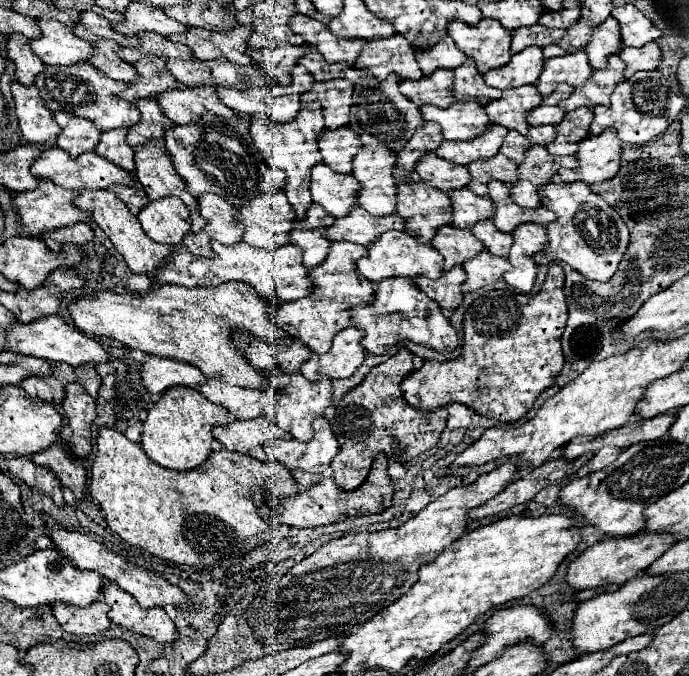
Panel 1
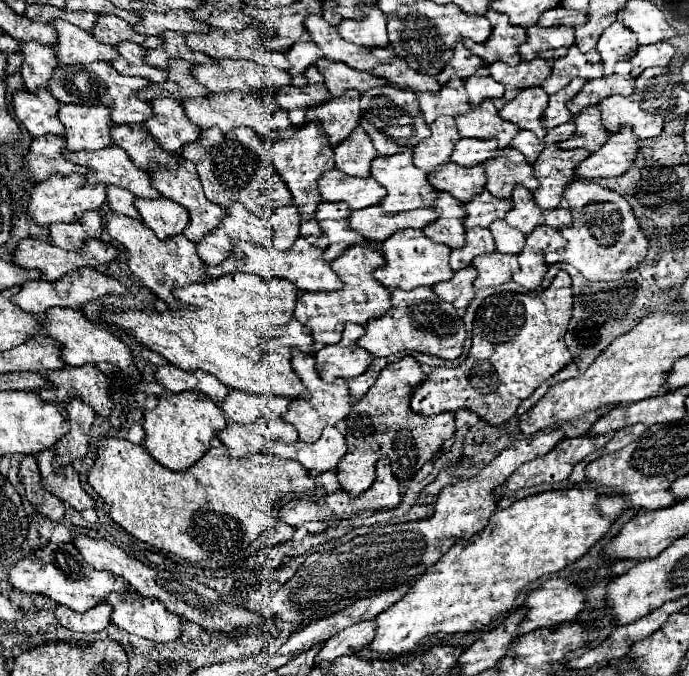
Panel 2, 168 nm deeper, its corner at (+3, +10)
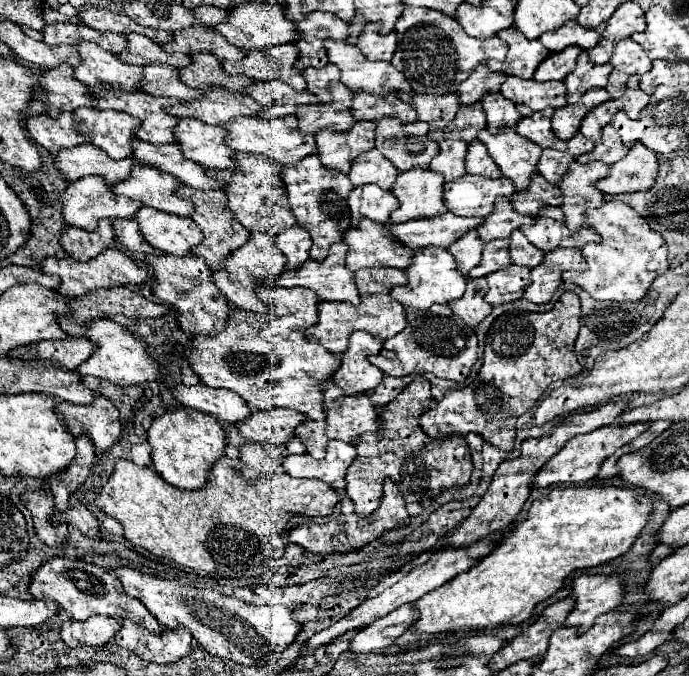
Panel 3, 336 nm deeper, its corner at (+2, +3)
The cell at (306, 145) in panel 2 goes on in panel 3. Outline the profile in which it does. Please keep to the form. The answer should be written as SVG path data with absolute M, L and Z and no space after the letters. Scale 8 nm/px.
M306 155L296 165L282 169L282 181L286 185L286 195L298 225L304 225L304 229L308 229L312 237L310 257L312 259L326 257L330 245L342 241L342 231L350 227L350 217L346 211L346 195L350 193L352 183L348 175L336 169L322 167L318 155Z

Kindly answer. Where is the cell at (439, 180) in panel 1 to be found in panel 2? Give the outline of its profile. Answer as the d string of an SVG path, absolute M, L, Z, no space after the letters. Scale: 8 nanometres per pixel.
M447 164L443 168L437 168L429 174L429 182L437 190L449 192L459 204L467 204L477 192L485 190L487 176L483 166L457 166L457 164Z

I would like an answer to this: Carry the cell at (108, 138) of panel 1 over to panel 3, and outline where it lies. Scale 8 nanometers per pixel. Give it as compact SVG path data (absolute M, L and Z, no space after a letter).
M140 139L132 141L132 157L140 163L152 165L156 169L162 169L164 173L174 175L180 183L194 187L194 189L218 189L218 183L214 179L208 179L204 175L202 165L186 159L176 143L168 145L152 145Z

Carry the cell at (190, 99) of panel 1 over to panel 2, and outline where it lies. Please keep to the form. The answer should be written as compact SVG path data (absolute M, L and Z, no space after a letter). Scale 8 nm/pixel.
M241 92L211 94L205 98L197 98L197 100L183 100L183 108L185 108L185 114L191 118L191 122L201 128L217 126L221 132L231 132L233 128L245 126L269 142L285 140L285 138L293 136L293 130L295 130L295 126L291 124L291 120L287 118L287 112L283 108L277 108L277 104L273 104L273 102L265 102L261 98L241 94Z

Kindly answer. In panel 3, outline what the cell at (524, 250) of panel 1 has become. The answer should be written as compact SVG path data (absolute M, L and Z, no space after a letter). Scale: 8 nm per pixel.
M558 247L554 251L544 253L544 261L538 267L532 267L530 271L532 283L524 291L524 299L532 303L548 303L558 285L562 283L560 273L566 269L586 269L586 261L582 259L582 253L578 249Z

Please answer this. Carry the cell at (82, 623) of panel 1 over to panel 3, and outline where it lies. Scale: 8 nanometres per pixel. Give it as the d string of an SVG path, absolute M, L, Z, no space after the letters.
M92 615L86 621L74 621L74 619L64 621L60 635L70 647L80 647L80 645L102 647L108 641L112 641L118 627L120 623L114 617Z

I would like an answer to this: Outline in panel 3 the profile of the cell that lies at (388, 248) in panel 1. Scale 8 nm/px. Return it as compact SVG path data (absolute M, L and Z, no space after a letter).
M430 245L414 249L410 265L404 269L404 273L408 277L408 283L392 287L390 297L410 309L426 309L434 303L448 303L450 299L458 299L466 289L466 277L462 277L454 263L454 257L442 247Z

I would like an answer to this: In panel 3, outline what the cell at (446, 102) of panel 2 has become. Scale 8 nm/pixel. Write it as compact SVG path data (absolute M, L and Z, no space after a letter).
M480 103L460 105L456 117L444 129L432 129L428 133L428 137L432 141L462 139L462 141L470 143L472 139L476 139L478 131L486 127L484 123L486 123L486 117L484 117L484 111L482 111L482 105Z

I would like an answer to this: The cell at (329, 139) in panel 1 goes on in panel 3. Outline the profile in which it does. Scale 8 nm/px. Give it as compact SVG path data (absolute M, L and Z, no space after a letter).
M370 149L364 155L358 155L348 171L348 177L354 187L374 183L382 189L390 189L396 175L396 167L378 149Z

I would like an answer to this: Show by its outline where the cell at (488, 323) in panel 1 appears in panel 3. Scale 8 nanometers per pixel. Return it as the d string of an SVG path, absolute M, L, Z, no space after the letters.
M564 291L550 311L508 311L496 317L486 333L482 367L474 381L464 389L448 389L442 399L434 401L434 405L420 415L420 427L434 439L472 431L498 449L510 451L514 447L516 423L508 423L508 419L530 411L554 381L582 371L574 355L574 341L580 329L578 319L580 299L574 291Z

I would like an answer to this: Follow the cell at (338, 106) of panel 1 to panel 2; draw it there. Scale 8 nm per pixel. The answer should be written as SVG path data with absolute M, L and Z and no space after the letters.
M345 94L341 98L331 98L329 102L317 108L309 108L305 120L307 122L319 120L321 132L325 132L331 148L335 148L337 144L341 144L341 140L345 140L345 136L349 136L349 132L359 128L361 120L359 98L351 94Z

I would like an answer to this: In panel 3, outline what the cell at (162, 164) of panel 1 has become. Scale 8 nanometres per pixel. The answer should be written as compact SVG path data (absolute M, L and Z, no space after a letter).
M182 185L182 187L176 189L176 195L182 197L182 199L186 199L186 201L190 201L192 207L194 207L194 213L192 213L190 217L192 217L194 223L202 229L204 239L202 239L200 245L196 245L196 247L192 249L192 253L194 253L196 257L202 257L212 271L222 265L224 257L226 257L230 251L234 251L236 247L244 245L244 243L248 241L248 229L242 227L242 225L230 215L230 211L228 211L228 207L226 207L226 195L224 195L222 189L196 191L196 189L190 189L190 187Z

